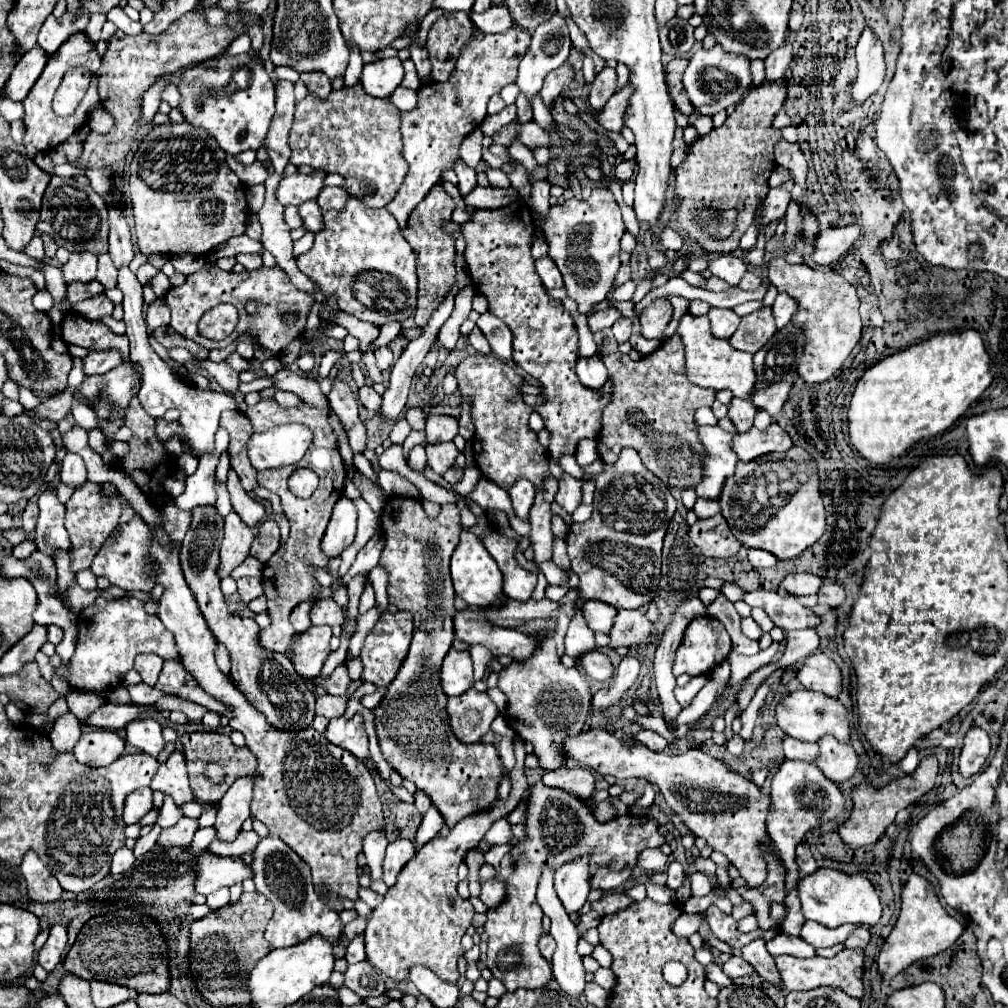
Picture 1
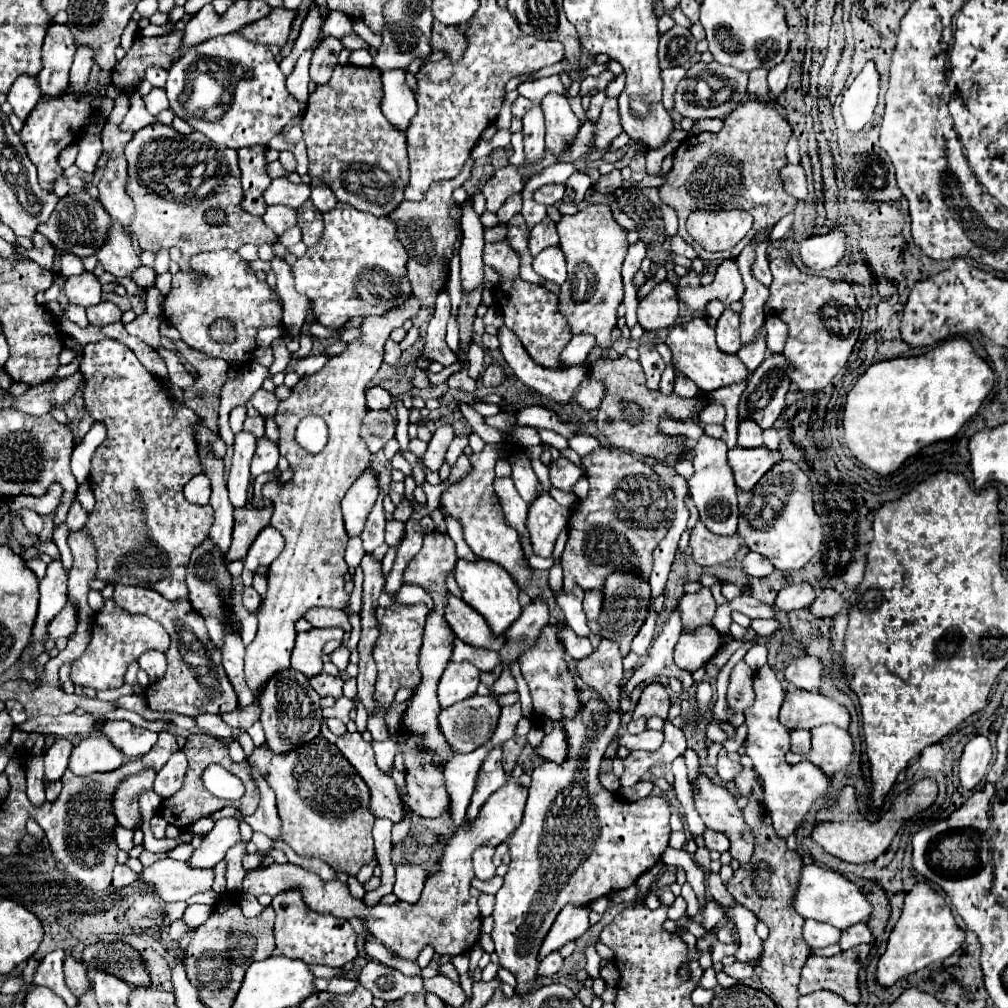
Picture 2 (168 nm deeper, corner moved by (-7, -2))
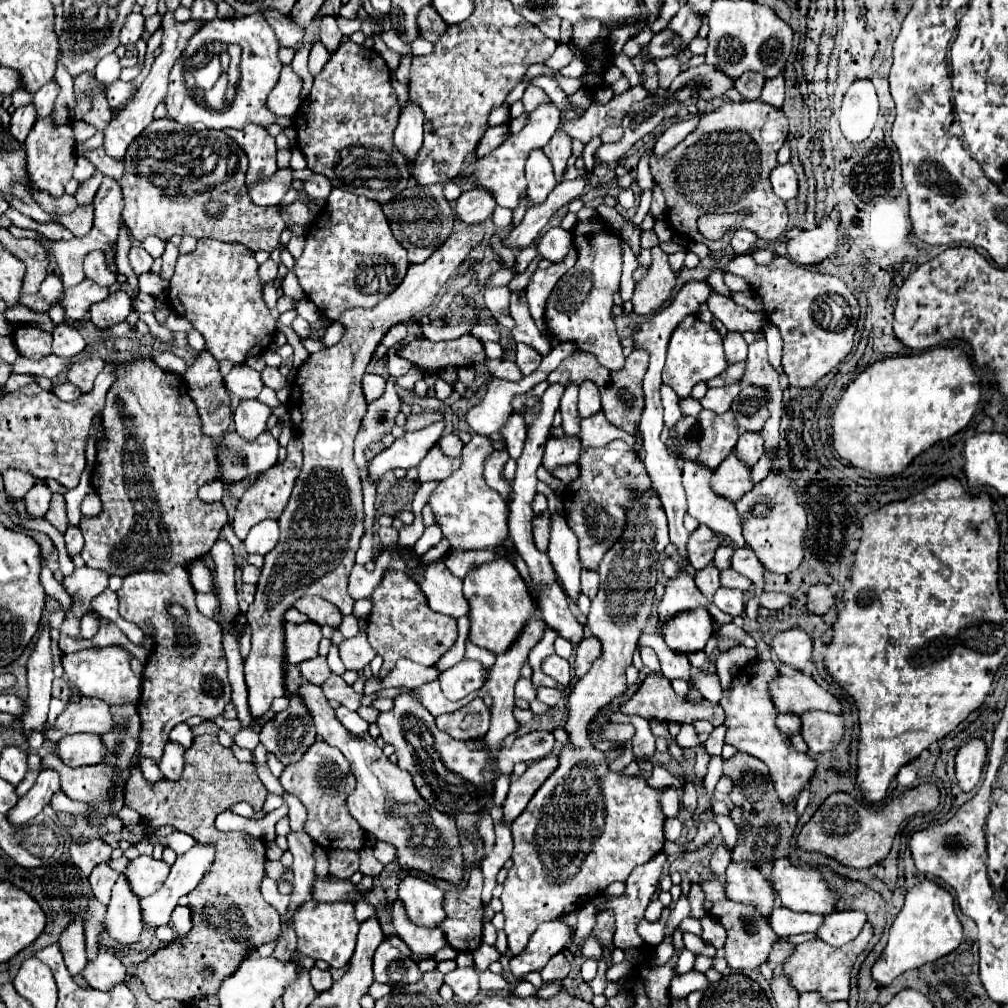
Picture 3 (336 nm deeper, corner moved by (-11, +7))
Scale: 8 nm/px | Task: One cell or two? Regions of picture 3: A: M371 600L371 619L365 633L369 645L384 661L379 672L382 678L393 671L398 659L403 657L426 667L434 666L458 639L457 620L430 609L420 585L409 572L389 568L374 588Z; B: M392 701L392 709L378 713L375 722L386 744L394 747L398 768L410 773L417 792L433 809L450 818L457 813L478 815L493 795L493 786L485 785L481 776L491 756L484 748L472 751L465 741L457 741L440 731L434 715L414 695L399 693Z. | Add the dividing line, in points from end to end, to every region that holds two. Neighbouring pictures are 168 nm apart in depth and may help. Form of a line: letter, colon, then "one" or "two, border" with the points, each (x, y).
A: one
B: one

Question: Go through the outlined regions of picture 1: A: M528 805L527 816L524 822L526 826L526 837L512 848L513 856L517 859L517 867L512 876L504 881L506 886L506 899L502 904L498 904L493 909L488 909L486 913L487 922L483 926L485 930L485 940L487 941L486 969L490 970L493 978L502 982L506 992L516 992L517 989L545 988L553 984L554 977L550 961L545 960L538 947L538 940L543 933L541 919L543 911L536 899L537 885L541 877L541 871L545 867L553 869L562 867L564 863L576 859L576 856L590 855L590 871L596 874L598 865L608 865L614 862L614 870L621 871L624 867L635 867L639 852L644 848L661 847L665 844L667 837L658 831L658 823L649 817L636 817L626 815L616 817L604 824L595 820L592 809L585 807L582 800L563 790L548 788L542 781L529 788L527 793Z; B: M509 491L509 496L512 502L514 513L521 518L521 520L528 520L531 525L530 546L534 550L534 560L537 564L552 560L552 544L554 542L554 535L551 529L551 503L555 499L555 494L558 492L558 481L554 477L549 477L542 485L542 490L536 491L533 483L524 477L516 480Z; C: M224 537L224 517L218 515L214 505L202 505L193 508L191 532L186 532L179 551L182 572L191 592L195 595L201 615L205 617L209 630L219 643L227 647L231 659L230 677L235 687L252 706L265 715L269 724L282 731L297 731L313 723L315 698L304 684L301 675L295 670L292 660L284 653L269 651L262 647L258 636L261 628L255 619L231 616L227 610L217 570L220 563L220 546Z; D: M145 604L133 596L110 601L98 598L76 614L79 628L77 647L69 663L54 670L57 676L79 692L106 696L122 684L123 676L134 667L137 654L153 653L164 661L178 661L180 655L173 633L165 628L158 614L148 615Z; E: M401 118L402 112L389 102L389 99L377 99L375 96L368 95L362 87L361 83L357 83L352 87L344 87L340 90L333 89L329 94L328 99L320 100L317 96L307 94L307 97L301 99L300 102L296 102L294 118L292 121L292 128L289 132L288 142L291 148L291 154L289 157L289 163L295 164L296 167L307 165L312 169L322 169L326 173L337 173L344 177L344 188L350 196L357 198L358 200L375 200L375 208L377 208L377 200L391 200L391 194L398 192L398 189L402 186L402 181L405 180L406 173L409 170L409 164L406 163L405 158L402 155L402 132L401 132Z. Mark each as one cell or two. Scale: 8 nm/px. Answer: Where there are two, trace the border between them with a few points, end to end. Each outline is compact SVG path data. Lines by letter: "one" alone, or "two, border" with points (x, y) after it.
A: one
B: two, border (536, 491), (528, 511), (528, 520)
C: one
D: one
E: one

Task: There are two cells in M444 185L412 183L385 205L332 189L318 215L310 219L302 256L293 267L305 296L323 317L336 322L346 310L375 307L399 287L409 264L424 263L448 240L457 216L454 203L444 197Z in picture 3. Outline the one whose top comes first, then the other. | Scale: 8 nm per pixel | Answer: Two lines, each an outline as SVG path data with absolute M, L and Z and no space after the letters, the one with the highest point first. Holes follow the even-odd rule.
M445 182L434 183L430 186L412 183L404 189L403 193L399 193L399 196L393 197L392 201L381 205L392 234L406 249L409 264L424 263L453 232L457 216L454 203L444 197L444 185Z
M336 188L332 189L318 215L310 219L302 256L295 260L293 273L298 277L305 296L314 303L323 317L332 322L340 320L346 310L375 307L399 287L409 267L406 249L392 234L381 203Z

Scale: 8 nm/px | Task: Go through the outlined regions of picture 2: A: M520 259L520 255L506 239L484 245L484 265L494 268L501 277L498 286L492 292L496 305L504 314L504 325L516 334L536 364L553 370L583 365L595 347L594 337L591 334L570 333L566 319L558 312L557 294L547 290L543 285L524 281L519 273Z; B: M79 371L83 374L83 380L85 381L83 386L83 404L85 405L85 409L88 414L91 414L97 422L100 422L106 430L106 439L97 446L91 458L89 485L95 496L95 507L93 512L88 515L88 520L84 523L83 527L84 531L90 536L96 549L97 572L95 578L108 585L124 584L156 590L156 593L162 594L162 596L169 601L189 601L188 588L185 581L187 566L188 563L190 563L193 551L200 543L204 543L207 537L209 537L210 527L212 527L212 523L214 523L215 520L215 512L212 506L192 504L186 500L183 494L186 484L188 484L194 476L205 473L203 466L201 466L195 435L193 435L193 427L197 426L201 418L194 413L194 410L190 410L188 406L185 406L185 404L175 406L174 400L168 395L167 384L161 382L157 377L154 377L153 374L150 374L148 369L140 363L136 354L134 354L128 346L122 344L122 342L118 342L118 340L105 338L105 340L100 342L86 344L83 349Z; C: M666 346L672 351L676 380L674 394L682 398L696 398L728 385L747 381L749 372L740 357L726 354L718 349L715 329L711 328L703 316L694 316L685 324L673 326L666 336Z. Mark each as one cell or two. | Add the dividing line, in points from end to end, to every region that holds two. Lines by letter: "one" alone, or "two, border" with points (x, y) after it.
A: two, border (573, 335), (559, 353), (559, 368)
B: one
C: two, border (676, 377), (682, 375), (690, 379), (704, 393)

